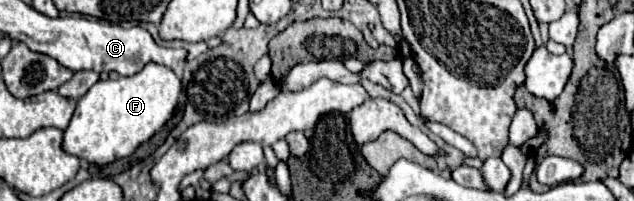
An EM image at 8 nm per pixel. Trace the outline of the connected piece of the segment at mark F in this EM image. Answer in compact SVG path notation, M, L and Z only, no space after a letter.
M146 64L134 76L118 80L98 80L84 98L78 100L70 126L64 130L64 150L92 164L110 164L130 156L142 142L148 142L174 114L182 92L182 80L172 68Z

